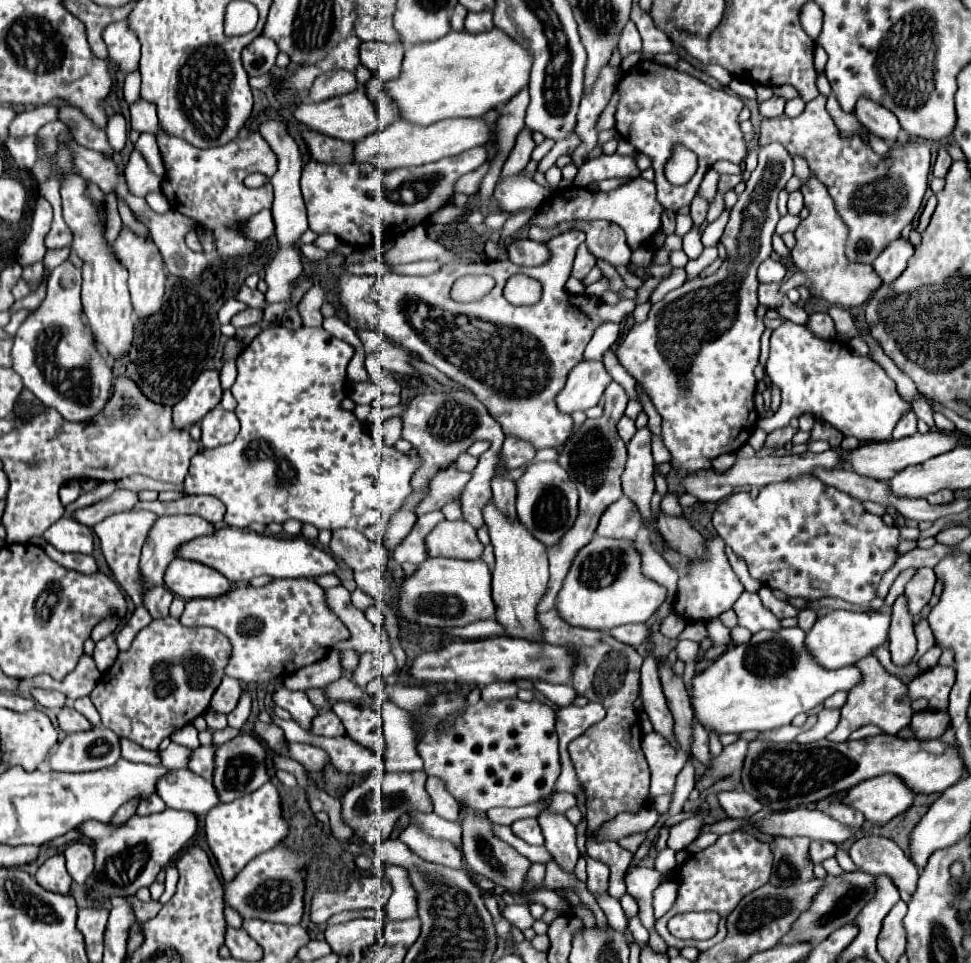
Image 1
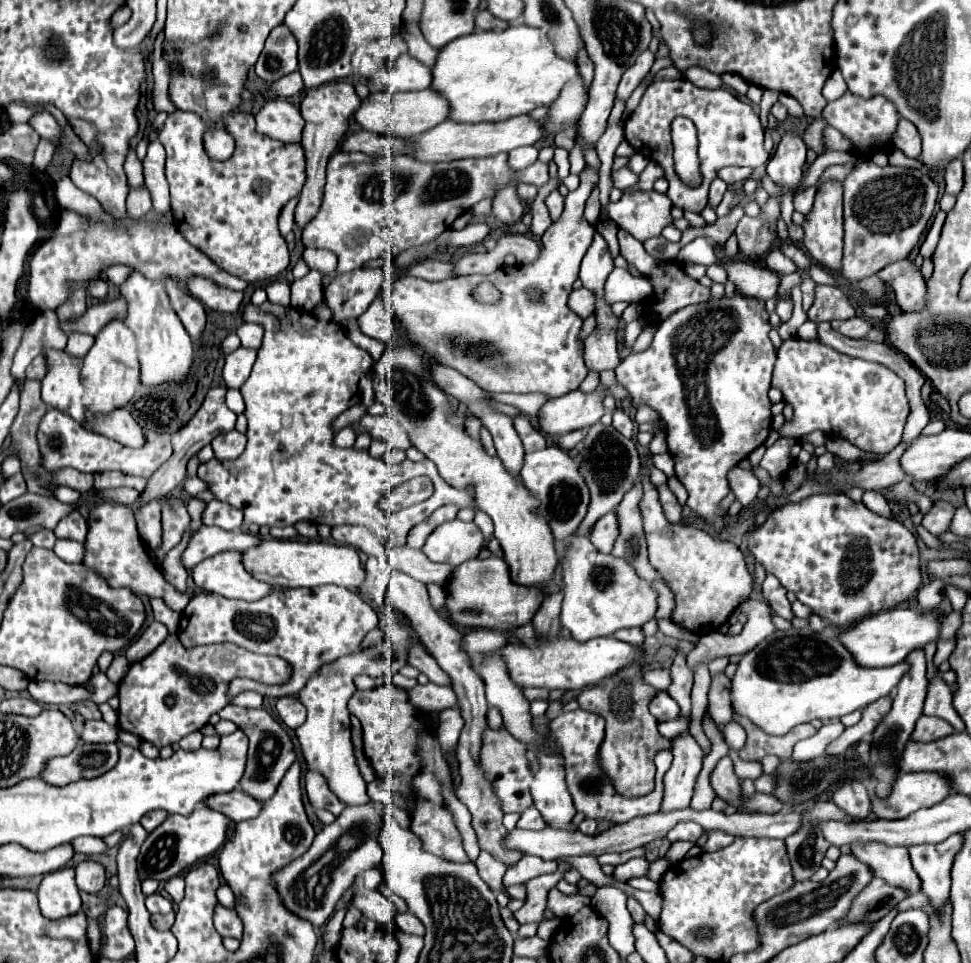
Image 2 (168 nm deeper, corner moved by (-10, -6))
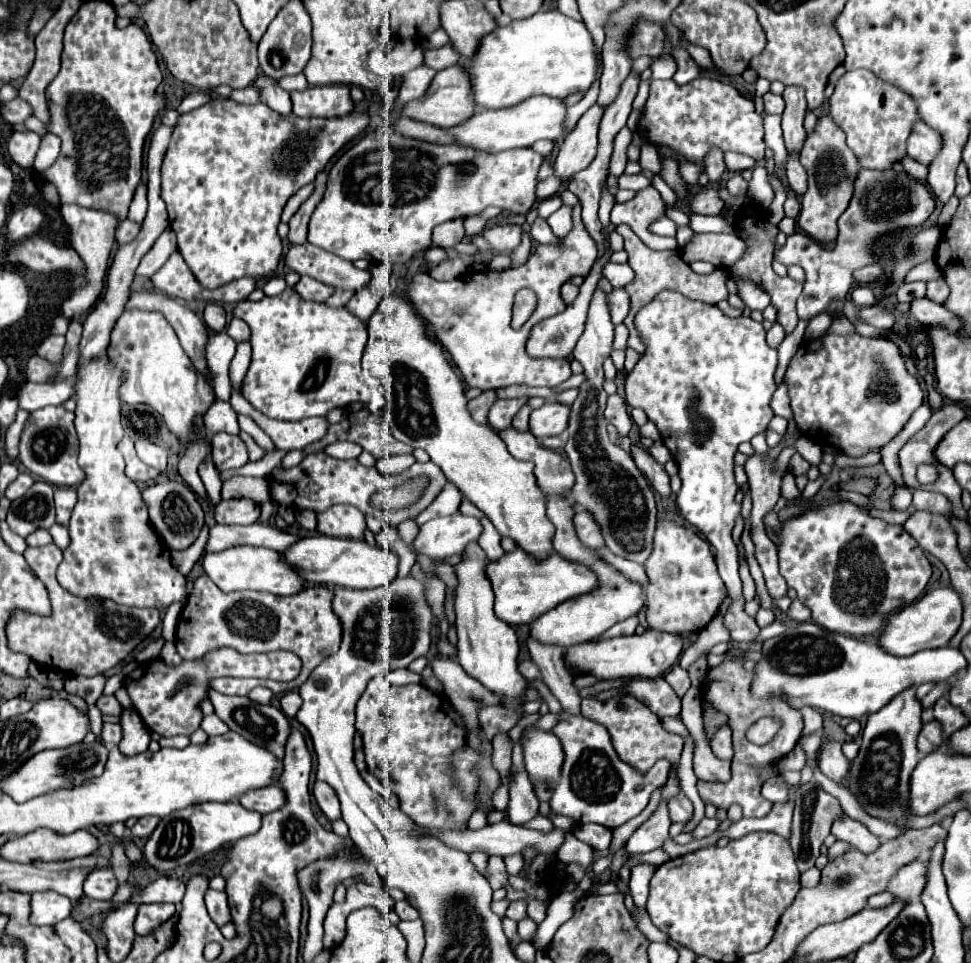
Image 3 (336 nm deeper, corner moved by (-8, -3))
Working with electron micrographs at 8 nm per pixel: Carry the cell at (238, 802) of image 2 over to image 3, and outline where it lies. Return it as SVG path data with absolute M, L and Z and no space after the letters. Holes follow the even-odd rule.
M278 783L250 791L250 793L244 793L242 797L238 797L238 801L246 809L252 809L252 811L258 811L258 813L272 813L272 811L284 807L284 803L286 803L284 789Z

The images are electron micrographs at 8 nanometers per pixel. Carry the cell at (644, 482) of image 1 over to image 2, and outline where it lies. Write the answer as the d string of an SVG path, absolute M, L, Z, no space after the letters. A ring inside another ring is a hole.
M640 456L640 480L644 494L638 506L642 510L650 564L662 574L662 578L670 584L676 596L672 622L698 636L706 632L718 632L722 624L726 624L730 614L744 600L748 600L754 584L752 574L746 568L742 552L730 540L710 536L700 528L684 528L682 524L670 524L666 520L658 500L658 490L650 482L650 464L652 456Z

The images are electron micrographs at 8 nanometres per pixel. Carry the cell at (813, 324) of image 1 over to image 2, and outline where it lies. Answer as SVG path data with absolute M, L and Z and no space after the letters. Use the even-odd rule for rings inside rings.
M856 316L856 318L844 320L844 322L842 322L842 320L834 320L834 322L832 322L832 328L834 328L836 332L848 336L848 338L864 338L866 332L872 328L872 324L866 322L866 320L860 318L860 316Z

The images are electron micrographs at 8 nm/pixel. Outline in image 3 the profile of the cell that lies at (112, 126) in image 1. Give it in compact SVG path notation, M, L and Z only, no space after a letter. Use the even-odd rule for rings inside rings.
M140 183L140 187L136 189L136 195L134 195L134 201L130 205L128 219L134 223L142 223L144 215L146 215L146 185Z

